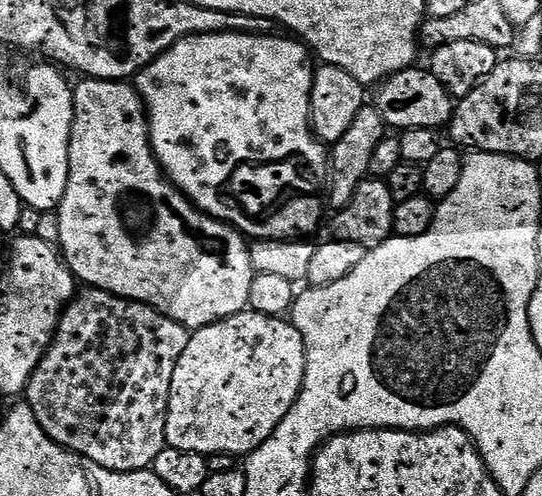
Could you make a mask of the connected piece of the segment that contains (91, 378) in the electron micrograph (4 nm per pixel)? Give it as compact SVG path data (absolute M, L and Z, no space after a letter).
M80 288L67 304L67 308L63 310L63 314L59 316L59 326L55 329L55 337L52 338L51 345L43 352L41 363L37 363L29 379L25 404L33 411L37 423L41 423L45 435L49 435L53 443L57 443L70 453L76 453L78 457L89 459L114 473L132 473L142 469L151 469L157 455L161 455L161 451L168 448L167 412L173 387L173 371L177 371L177 359L181 359L181 351L185 351L190 338L191 333L183 325L178 325L173 319L169 319L153 307L142 305L140 301L131 301L115 293L106 293L104 289Z

